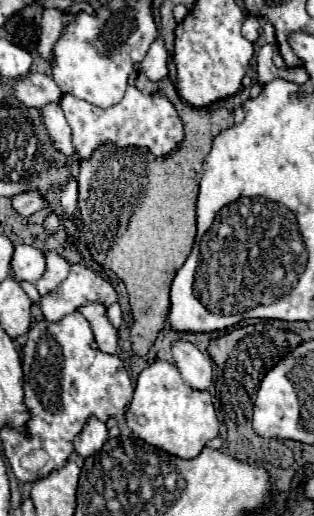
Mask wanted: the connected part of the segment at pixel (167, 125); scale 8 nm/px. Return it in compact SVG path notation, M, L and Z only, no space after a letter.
M132 85L126 89L122 101L108 109L100 109L92 103L76 99L74 95L62 97L62 109L72 127L76 161L88 159L92 155L92 149L96 149L96 145L102 145L106 141L112 141L116 145L140 145L140 147L148 147L154 155L168 155L178 147L178 143L184 137L184 125L174 105L166 97L144 95Z

